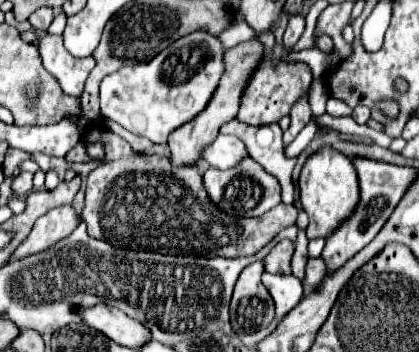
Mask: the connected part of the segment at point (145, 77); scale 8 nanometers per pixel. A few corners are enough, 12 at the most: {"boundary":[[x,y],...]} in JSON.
{"boundary":[[190,33],[100,83],[101,114],[154,143],[194,119],[224,71]]}

